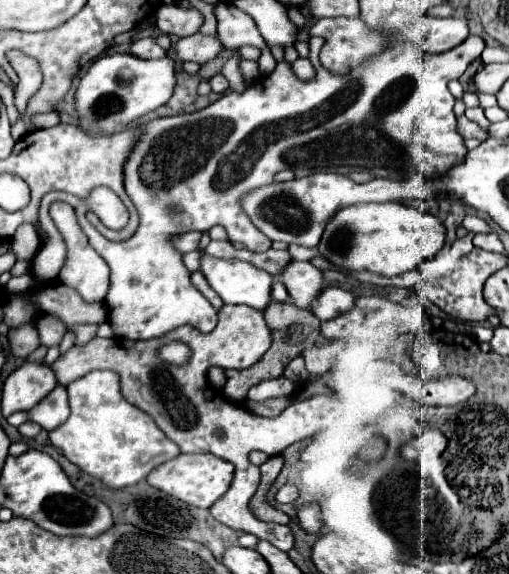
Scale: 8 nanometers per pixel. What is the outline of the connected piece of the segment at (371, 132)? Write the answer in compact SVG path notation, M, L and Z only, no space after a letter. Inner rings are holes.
M469 35L463 45L447 53L423 53L421 49L397 43L389 47L385 53L375 57L371 65L363 65L363 69L353 69L351 77L331 77L321 63L319 54L323 47L321 37L311 37L309 41L311 53L309 61L317 69L317 75L309 81L299 77L289 77L287 61L277 63L275 71L267 77L255 81L247 91L225 93L221 99L211 103L209 107L195 113L181 113L175 117L161 117L139 123L139 135L129 151L129 157L123 165L123 183L129 199L135 203L141 223L135 235L129 241L113 243L104 238L86 218L87 209L83 200L67 195L67 193L47 193L39 207L39 223L45 231L45 241L33 259L33 275L43 277L47 281L59 275L63 267L67 247L63 245L63 237L53 225L49 217L49 205L53 201L69 203L77 216L79 225L89 237L91 247L105 259L111 269L111 285L107 293L107 309L109 309L109 325L117 337L129 340L147 340L159 337L179 325L193 325L199 331L211 331L217 325L217 311L213 305L191 285L189 269L181 261L181 253L169 245L173 235L181 235L187 231L209 231L213 225L223 225L233 243L245 245L249 251L267 251L271 249L271 239L265 233L251 225L249 217L239 209L239 197L249 189L259 185L267 185L273 181L273 175L283 169L333 169L339 165L349 167L389 167L399 171L405 179L411 175L423 175L431 181L437 181L455 165L465 161L467 147L463 137L457 133L453 103L455 97L449 93L447 83L451 79L459 79L471 61L479 59L485 43L481 37ZM179 205L179 213L171 215L169 207Z

